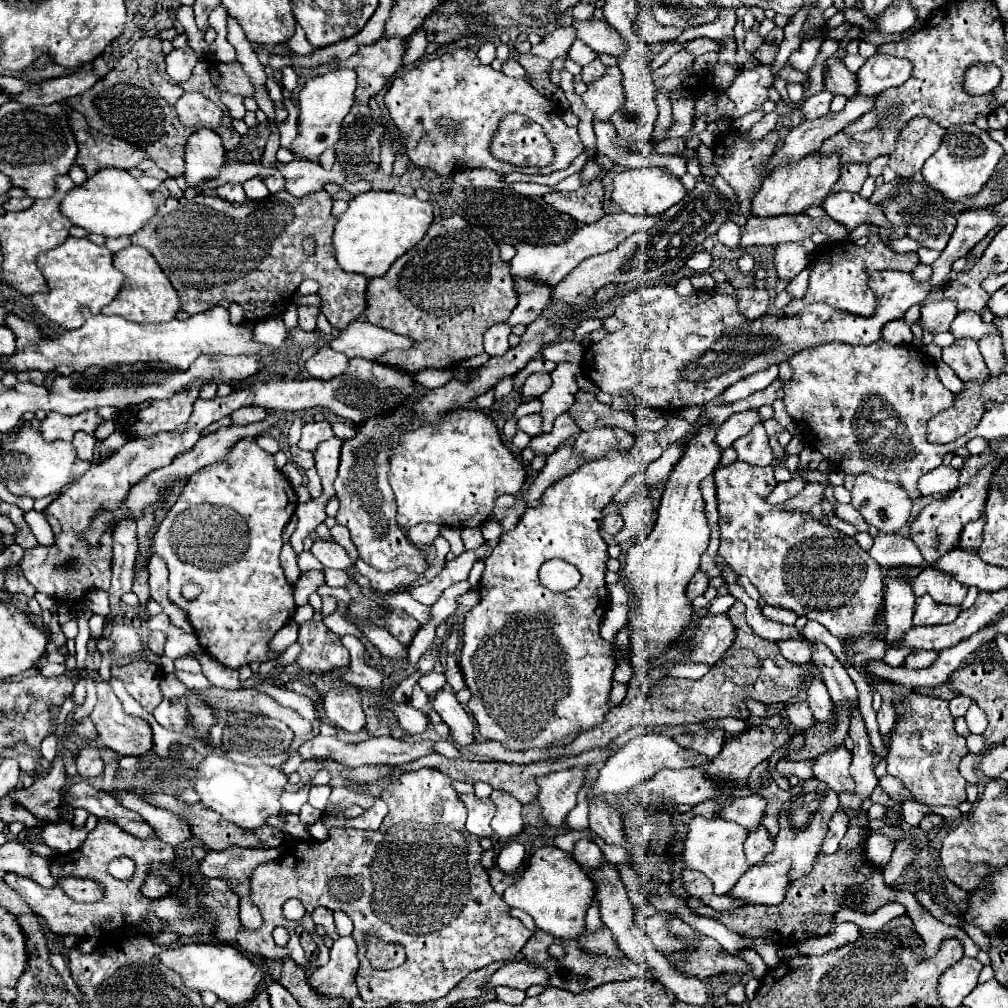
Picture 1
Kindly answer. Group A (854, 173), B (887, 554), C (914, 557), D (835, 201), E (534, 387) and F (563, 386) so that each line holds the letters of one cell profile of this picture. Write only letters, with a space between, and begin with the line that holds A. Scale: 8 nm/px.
A
B C
D
E
F

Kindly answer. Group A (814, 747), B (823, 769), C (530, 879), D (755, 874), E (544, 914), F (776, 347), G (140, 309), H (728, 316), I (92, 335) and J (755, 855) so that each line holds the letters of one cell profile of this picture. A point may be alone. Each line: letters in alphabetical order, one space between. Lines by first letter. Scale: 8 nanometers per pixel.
A
B
C E
D
F H
G
I
J

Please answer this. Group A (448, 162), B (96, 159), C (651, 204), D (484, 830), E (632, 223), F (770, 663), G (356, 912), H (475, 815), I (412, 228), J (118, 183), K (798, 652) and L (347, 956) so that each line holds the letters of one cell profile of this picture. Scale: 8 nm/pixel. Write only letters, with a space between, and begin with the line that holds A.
A
B
C
D H
E
F
G
I
J
K
L

